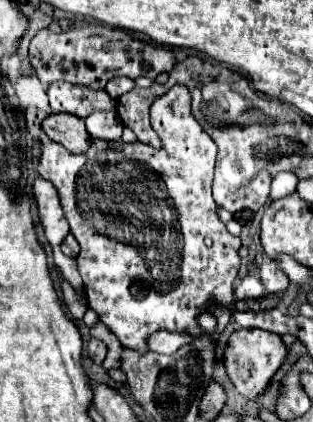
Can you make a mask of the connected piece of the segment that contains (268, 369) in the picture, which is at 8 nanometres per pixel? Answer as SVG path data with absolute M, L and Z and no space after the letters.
M237 329L229 337L229 345L225 349L225 369L237 391L245 399L257 401L271 385L271 379L283 365L285 357L287 357L287 345L281 341L281 335L261 329Z

